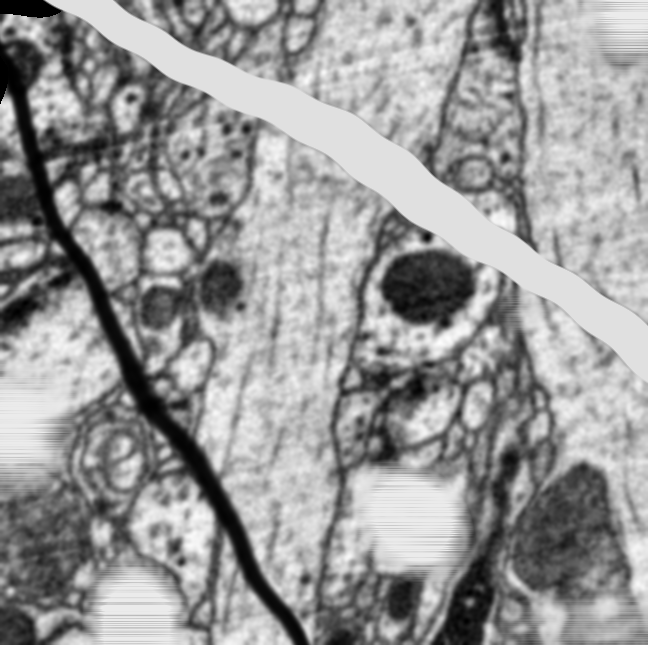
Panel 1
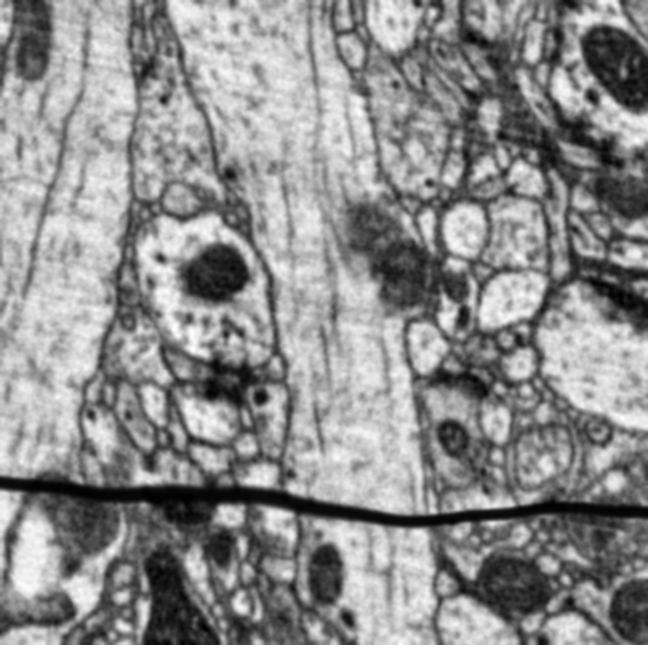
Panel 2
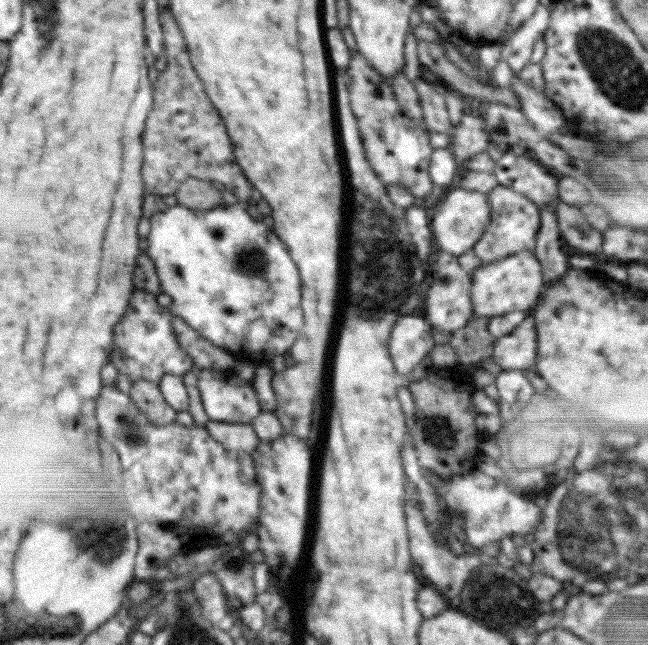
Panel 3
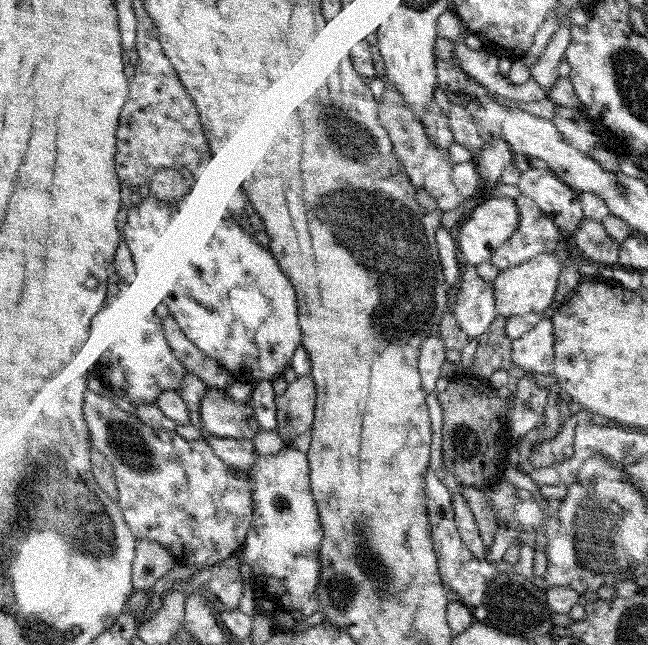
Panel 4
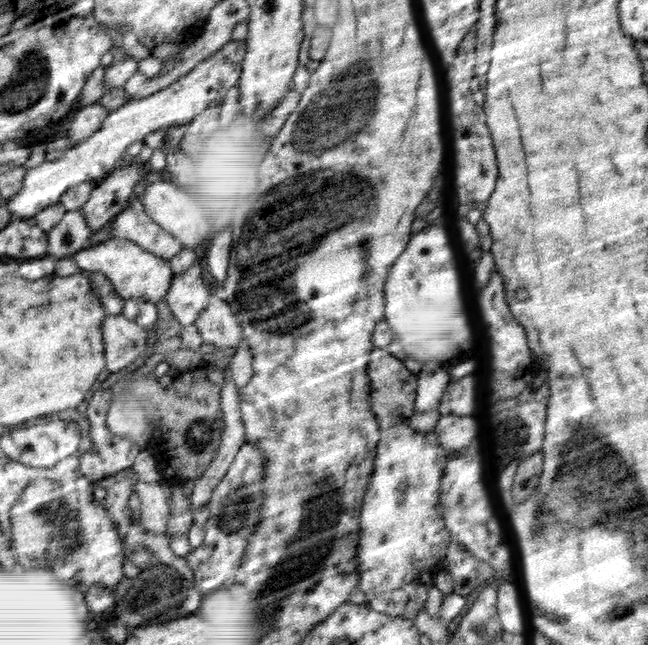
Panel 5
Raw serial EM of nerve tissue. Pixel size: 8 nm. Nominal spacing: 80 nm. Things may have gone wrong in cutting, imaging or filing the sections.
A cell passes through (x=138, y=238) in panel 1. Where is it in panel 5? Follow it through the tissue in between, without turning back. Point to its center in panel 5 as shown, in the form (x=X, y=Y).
(x=134, y=224)

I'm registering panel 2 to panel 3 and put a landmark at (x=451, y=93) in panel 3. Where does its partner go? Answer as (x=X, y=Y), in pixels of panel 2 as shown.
(x=465, y=97)

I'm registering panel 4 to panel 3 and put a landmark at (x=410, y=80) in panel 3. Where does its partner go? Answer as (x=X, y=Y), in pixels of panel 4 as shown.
(x=438, y=91)

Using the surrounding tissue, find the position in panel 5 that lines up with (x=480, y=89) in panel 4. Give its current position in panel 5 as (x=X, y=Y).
(x=195, y=75)

